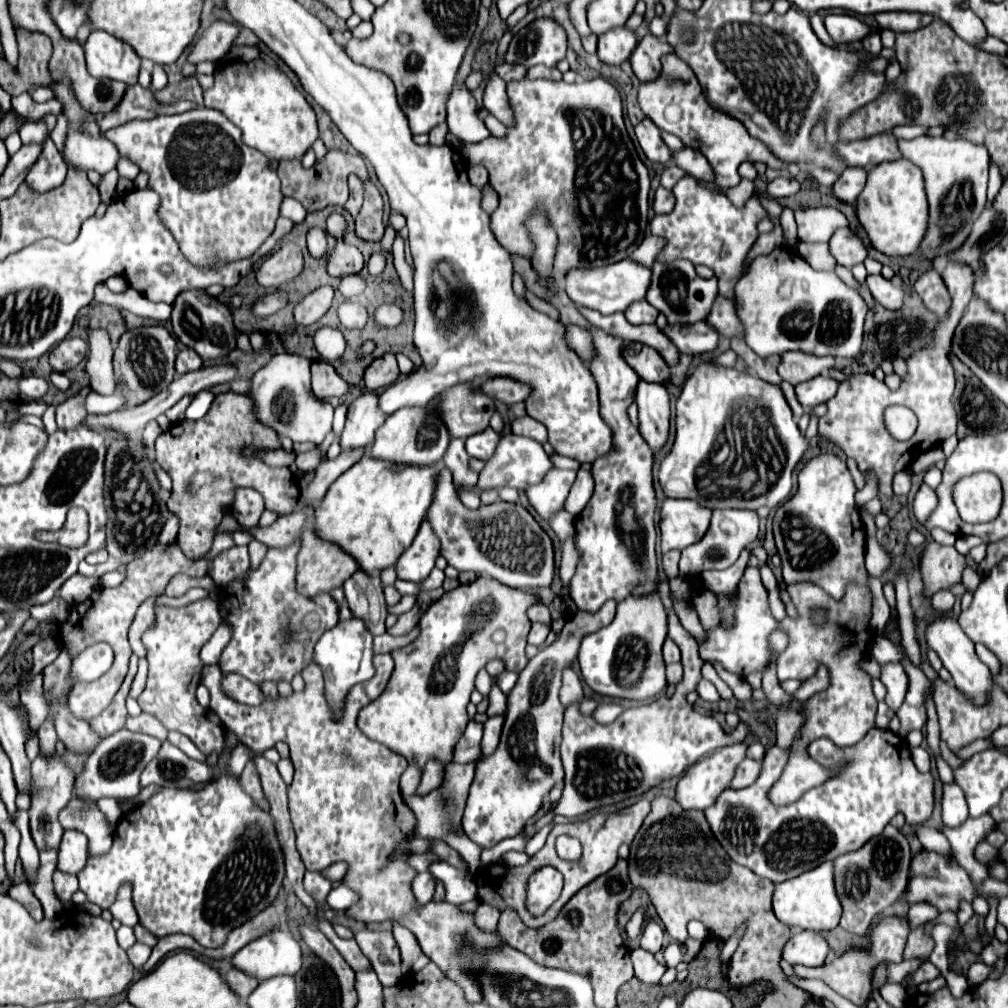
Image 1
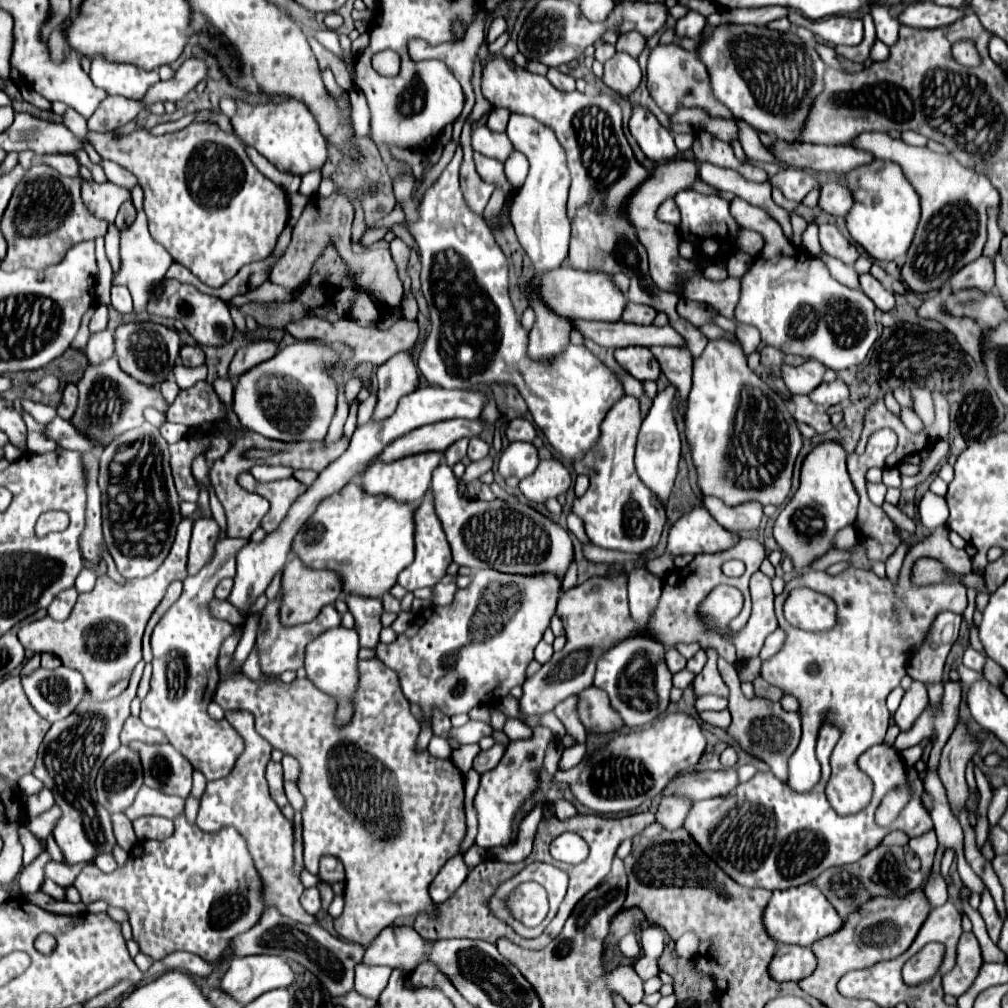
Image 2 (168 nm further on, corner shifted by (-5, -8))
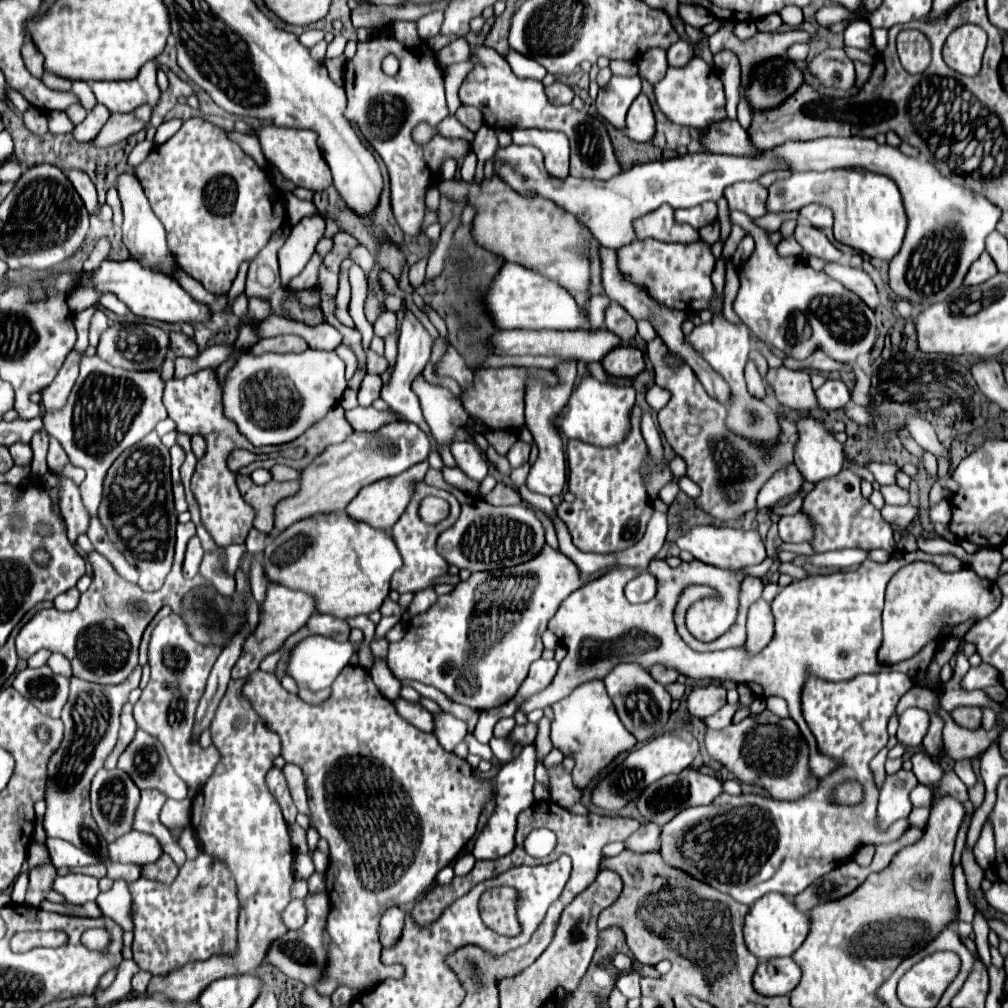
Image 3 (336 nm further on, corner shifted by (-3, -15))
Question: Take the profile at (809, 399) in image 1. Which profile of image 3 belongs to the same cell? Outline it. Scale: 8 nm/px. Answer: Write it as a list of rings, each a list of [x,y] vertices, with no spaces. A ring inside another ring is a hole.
[[[827,380],[819,390],[817,390],[817,400],[823,410],[835,410],[835,408],[845,408],[851,400],[849,388],[843,384],[843,380]]]

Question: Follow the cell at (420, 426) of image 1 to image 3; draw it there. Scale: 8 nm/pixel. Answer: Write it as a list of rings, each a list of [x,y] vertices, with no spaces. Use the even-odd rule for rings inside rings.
[[[419,462],[415,466],[411,466],[407,472],[399,474],[399,476],[393,476],[393,478],[383,478],[383,480],[377,480],[369,486],[365,486],[351,502],[349,506],[345,508],[347,516],[357,520],[357,522],[365,522],[369,524],[371,528],[375,530],[385,530],[389,532],[393,528],[393,524],[399,520],[399,516],[405,512],[409,500],[411,500],[411,492],[413,492],[413,484],[415,482],[421,482],[425,472],[429,470],[429,462]]]

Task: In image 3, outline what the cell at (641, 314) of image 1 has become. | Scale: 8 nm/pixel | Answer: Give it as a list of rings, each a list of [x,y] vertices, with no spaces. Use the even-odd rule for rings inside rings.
[[[611,302],[605,308],[605,328],[609,332],[613,332],[615,336],[619,336],[619,340],[623,344],[627,344],[635,334],[637,334],[637,324],[635,320],[627,314],[625,308],[621,308],[619,304]]]

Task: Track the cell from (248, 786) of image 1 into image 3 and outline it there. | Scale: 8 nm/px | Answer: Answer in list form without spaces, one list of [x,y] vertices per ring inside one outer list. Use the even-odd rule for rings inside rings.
[[[245,678],[231,680],[225,698],[219,704],[219,712],[209,730],[211,742],[221,758],[211,778],[195,794],[191,806],[191,826],[201,840],[203,852],[227,864],[237,884],[237,898],[241,904],[239,952],[233,958],[213,956],[207,962],[187,964],[167,976],[153,976],[147,994],[163,994],[173,1004],[197,1000],[203,988],[227,974],[253,972],[265,960],[271,942],[287,932],[279,914],[291,900],[293,846],[281,808],[265,782],[265,774],[271,770],[273,760],[281,754],[281,740],[277,732],[273,732],[253,710],[247,696],[243,696],[245,682]]]

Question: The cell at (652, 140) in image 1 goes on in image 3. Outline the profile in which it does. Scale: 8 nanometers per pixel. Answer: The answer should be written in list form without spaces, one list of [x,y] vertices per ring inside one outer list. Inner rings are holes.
[[[641,92],[627,112],[627,136],[635,142],[649,142],[655,134],[655,118],[649,98]]]

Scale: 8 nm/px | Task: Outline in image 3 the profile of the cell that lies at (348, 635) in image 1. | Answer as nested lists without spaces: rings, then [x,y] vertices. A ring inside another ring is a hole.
[[[307,636],[305,640],[299,640],[295,648],[291,648],[289,660],[287,660],[287,676],[291,676],[299,688],[307,690],[321,690],[335,682],[339,672],[349,664],[353,654],[351,642],[337,642],[325,636]]]

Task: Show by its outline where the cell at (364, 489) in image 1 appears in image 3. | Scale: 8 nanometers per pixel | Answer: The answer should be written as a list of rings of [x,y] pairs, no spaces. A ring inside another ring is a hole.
[[[345,512],[339,514],[319,514],[295,522],[273,540],[267,538],[263,550],[263,568],[269,582],[277,582],[299,592],[307,592],[315,600],[315,610],[319,614],[331,614],[335,618],[347,620],[359,614],[371,614],[381,608],[381,602],[389,594],[389,582],[395,570],[401,568],[401,556],[395,548],[395,542],[379,530],[373,530],[369,524],[351,520]]]

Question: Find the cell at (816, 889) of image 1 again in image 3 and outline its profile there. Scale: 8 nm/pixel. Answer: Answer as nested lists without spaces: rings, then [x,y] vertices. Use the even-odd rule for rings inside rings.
[[[767,894],[759,898],[745,916],[745,944],[749,952],[757,958],[783,958],[791,956],[807,938],[809,932],[809,920],[805,912],[799,912],[793,906],[793,898],[779,896],[779,894]]]

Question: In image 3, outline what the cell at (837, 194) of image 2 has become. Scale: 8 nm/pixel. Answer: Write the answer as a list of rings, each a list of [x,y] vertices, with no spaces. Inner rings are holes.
[[[809,204],[799,210],[799,214],[815,228],[831,228],[833,226],[833,212],[819,204]]]

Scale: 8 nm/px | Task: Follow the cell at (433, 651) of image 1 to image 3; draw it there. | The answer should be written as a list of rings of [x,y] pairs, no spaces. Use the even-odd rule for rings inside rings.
[[[549,544],[543,550],[517,566],[501,568],[493,572],[473,572],[467,580],[461,580],[449,594],[437,598],[437,602],[423,614],[411,618],[403,640],[389,644],[387,664],[399,680],[419,680],[447,694],[459,704],[467,704],[473,710],[489,710],[509,702],[523,680],[527,678],[529,666],[543,652],[541,634],[547,622],[555,616],[561,602],[583,586],[579,568],[559,550]]]

